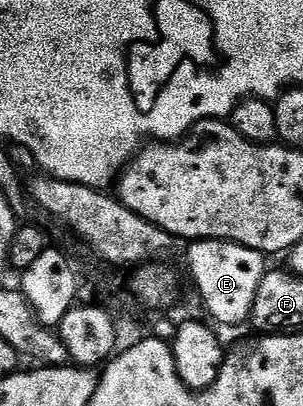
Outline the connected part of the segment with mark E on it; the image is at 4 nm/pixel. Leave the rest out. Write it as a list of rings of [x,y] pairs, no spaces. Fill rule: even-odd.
[[[218,239],[193,241],[187,249],[192,281],[200,292],[200,301],[205,311],[213,317],[211,320],[217,326],[240,325],[243,321],[245,324],[251,318],[254,299],[258,295],[258,283],[262,283],[266,272],[265,254],[233,241]]]

